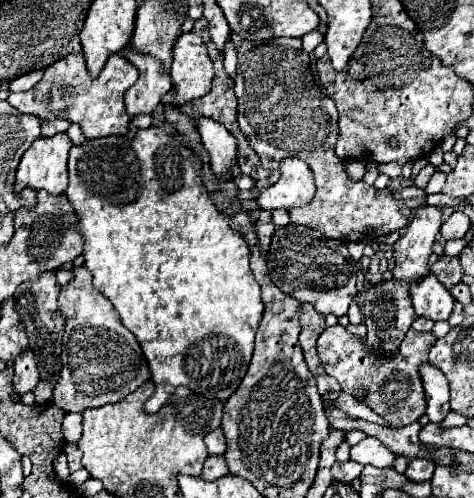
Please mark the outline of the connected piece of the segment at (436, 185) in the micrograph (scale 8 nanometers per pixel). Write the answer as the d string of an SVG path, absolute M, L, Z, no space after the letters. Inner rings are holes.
M436 171L424 191L426 191L426 193L440 193L442 187L444 187L444 181L446 181L446 173L444 173L444 171Z

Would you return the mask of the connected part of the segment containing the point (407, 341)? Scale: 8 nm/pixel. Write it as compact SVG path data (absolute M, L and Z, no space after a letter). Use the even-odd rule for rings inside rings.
M334 325L320 333L316 349L324 371L336 377L344 393L356 395L358 391L364 391L366 395L360 401L378 415L382 415L386 421L390 421L392 427L398 427L418 421L418 417L426 411L426 395L420 379L420 367L428 361L428 351L436 343L436 339L438 337L434 333L408 329L406 337L400 343L400 349L392 357L382 357L378 353L368 353L364 341L348 333L346 327Z

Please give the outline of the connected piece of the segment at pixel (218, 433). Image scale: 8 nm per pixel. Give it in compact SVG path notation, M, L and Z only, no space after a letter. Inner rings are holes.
M214 429L204 441L206 441L210 455L222 455L226 451L226 437L224 437L222 429Z

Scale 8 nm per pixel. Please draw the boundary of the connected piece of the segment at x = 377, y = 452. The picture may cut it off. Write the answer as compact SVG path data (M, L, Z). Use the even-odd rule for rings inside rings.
M364 437L358 445L350 449L350 459L362 465L374 465L374 467L392 467L396 461L396 453L390 451L380 439L376 437Z

